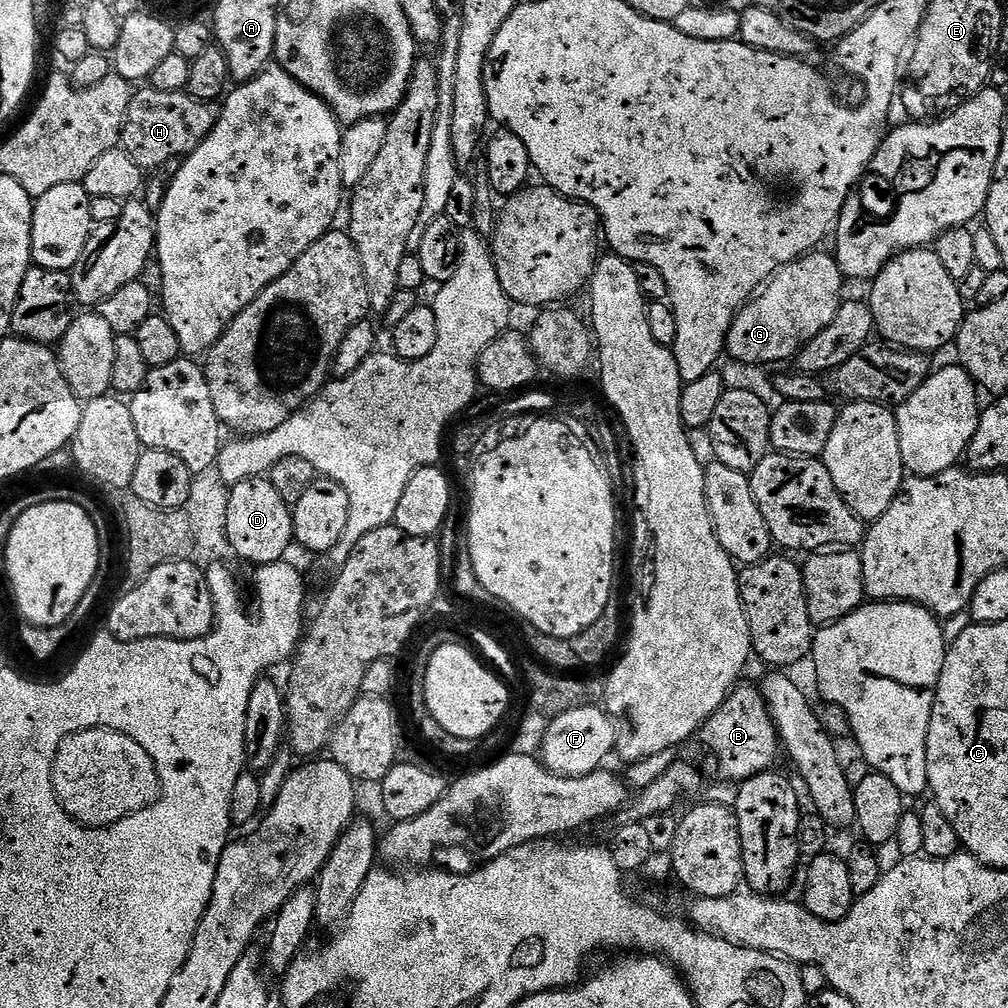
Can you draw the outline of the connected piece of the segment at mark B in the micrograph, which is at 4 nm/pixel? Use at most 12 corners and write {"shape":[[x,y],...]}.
{"shape":[[741,682],[704,724],[724,780],[775,769],[780,735],[757,685]]}

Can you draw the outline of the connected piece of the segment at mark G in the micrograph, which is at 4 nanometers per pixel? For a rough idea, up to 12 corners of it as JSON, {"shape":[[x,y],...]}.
{"shape":[[835,255],[787,264],[734,318],[727,355],[791,361],[845,295]]}

